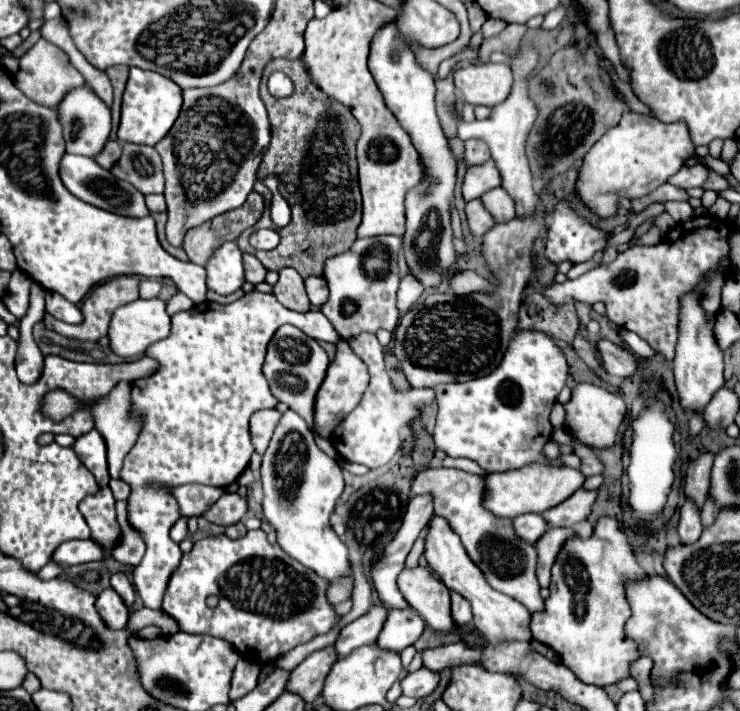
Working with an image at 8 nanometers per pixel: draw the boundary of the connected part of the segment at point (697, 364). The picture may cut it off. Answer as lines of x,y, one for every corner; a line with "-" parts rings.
688,293
684,299
680,299
682,311
680,311
680,337
676,345
676,357
674,357
674,377
676,377
676,391
678,399
684,411
694,411
694,413
704,413
704,407
710,403
714,393
724,385
722,369
722,351
718,349
718,343
714,339
712,327
714,321
710,321
700,309
700,295

